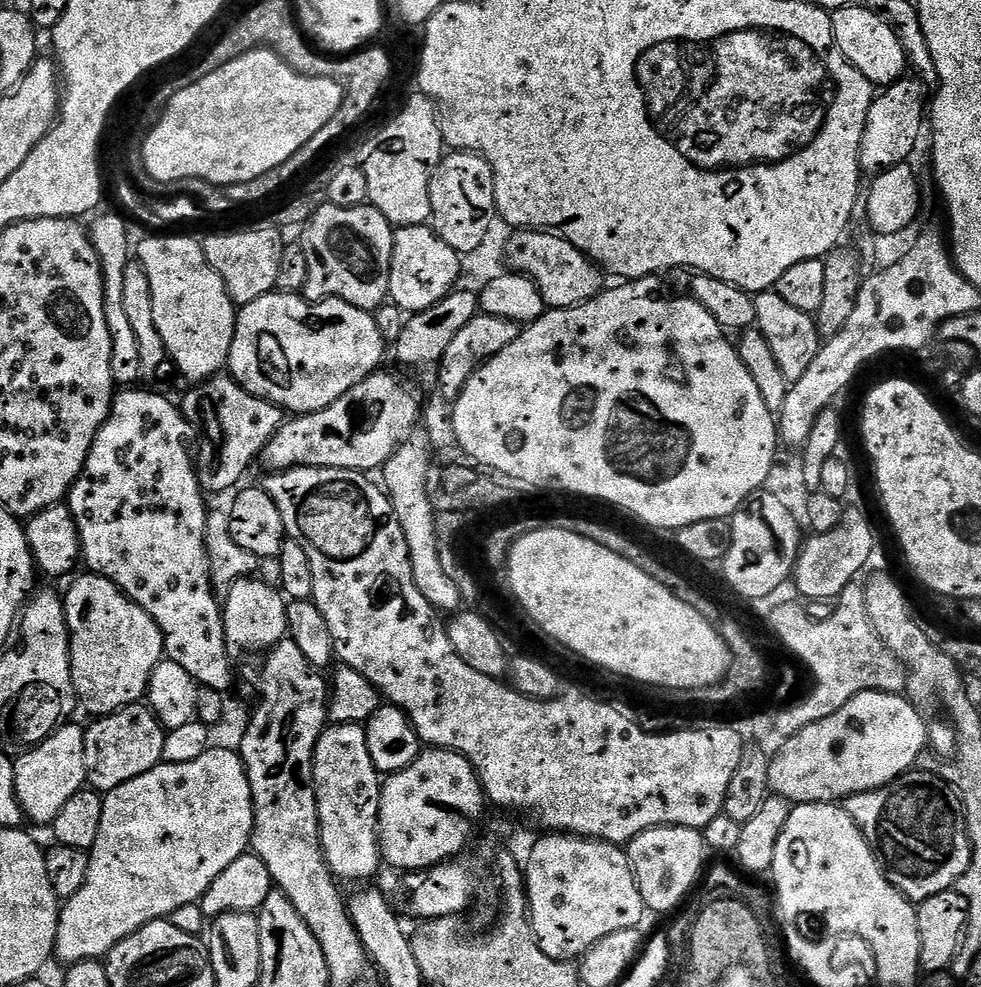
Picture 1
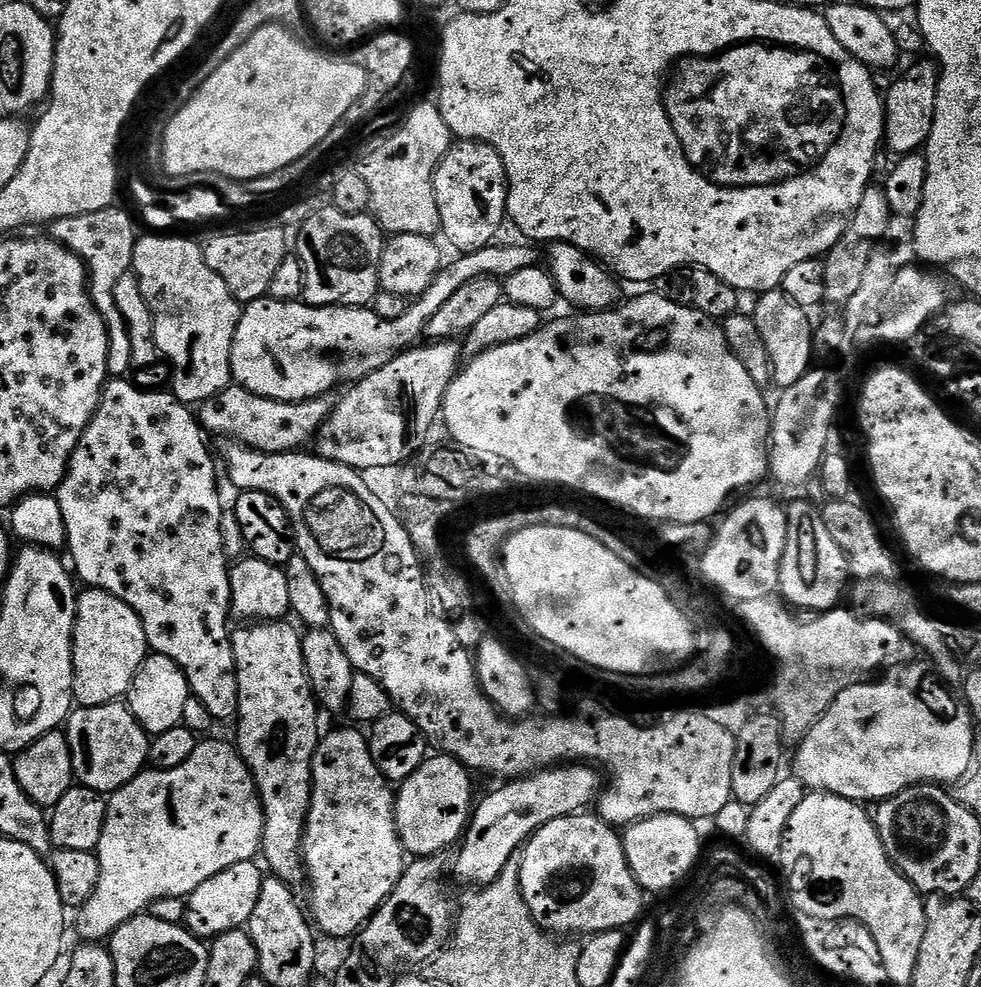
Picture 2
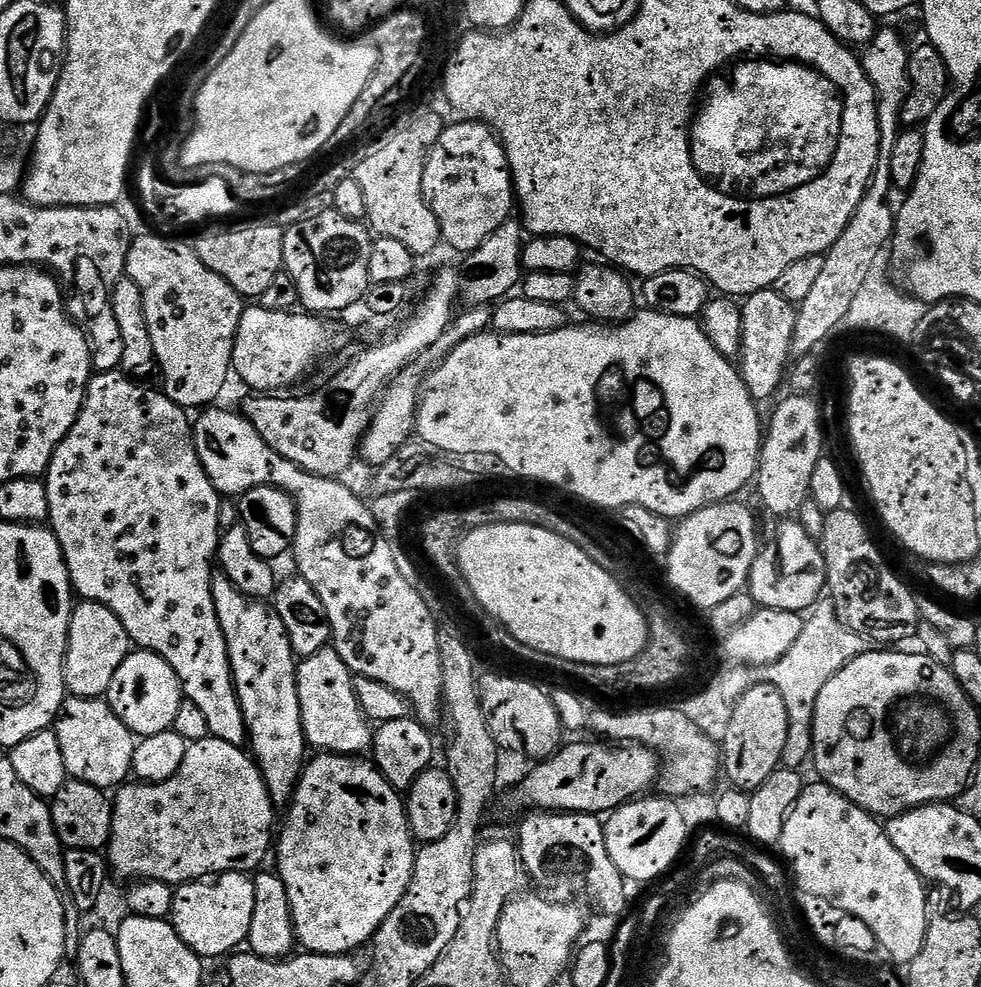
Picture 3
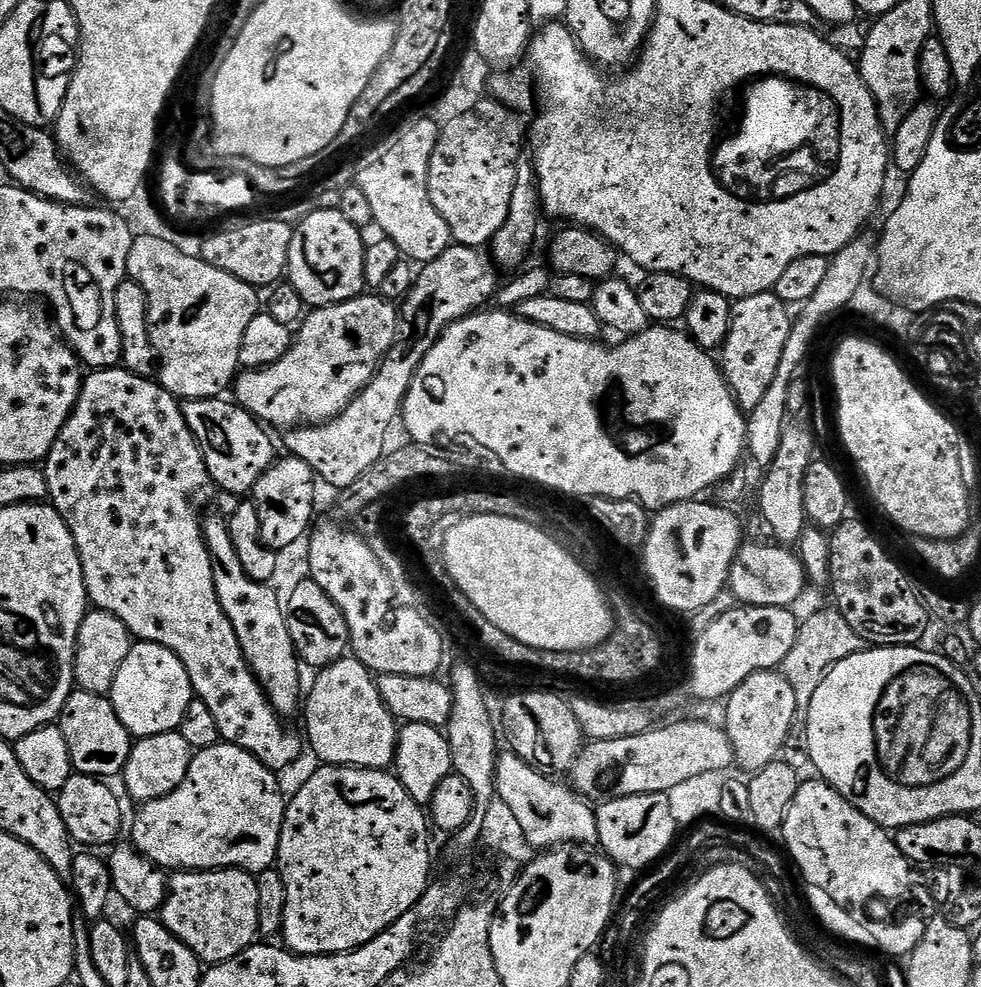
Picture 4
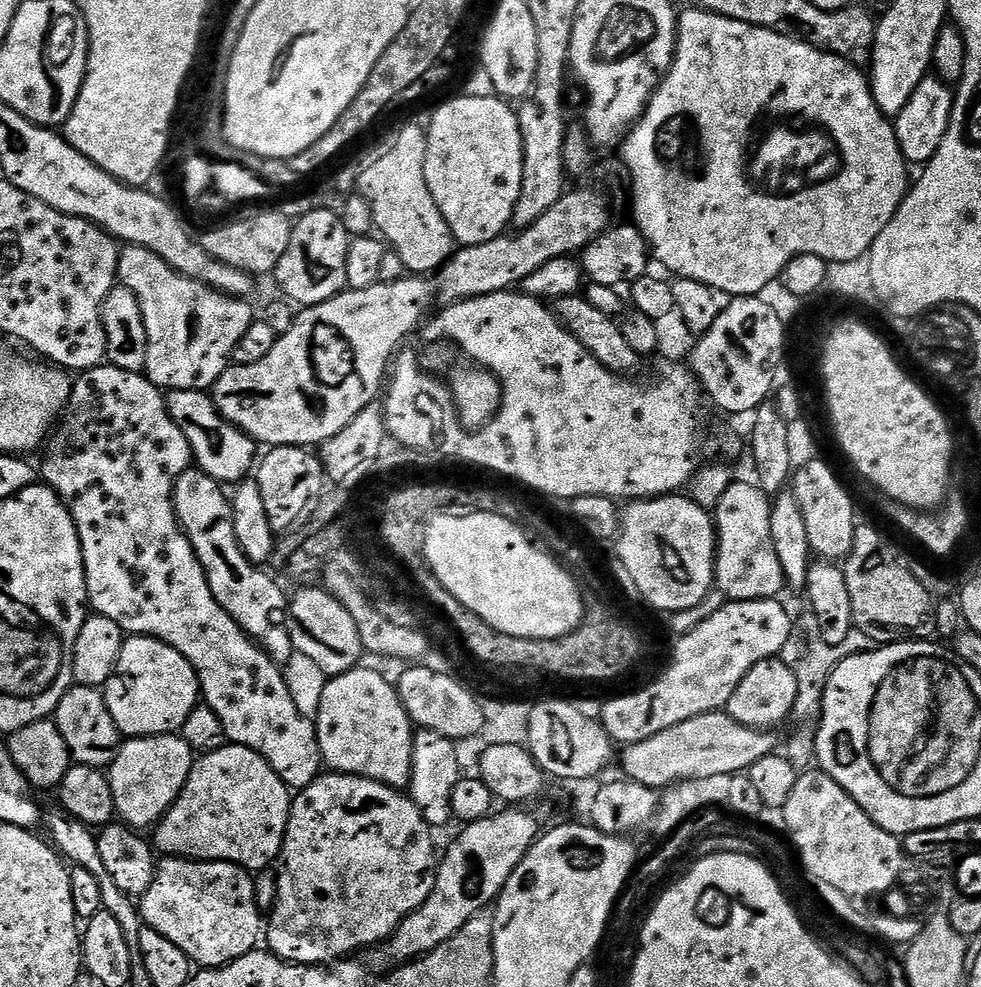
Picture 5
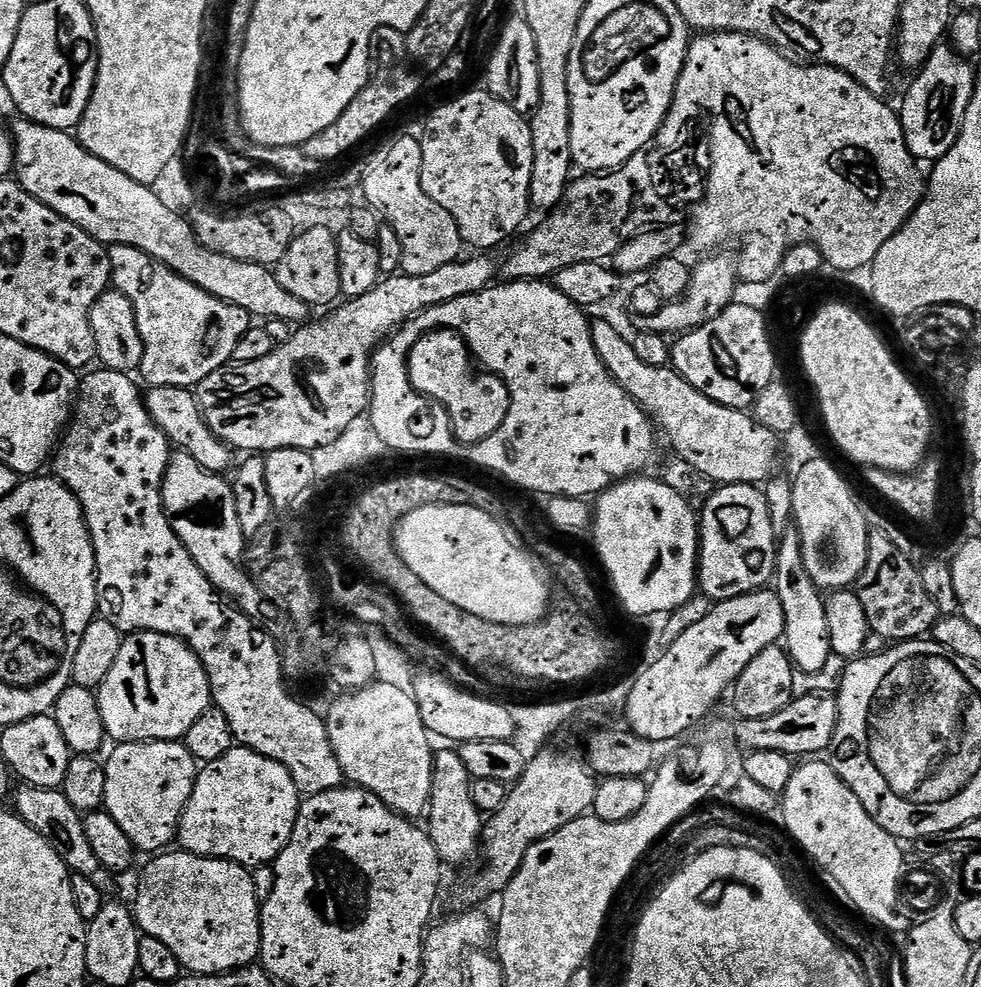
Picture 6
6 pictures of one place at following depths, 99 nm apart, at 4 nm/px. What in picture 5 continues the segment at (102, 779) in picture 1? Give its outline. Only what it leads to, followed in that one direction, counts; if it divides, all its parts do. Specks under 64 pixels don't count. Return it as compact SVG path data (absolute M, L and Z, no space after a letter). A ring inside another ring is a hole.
M81 684L69 688L58 702L54 722L66 742L69 757L75 763L104 770L114 762L122 743L122 734L106 706L101 689L87 688Z

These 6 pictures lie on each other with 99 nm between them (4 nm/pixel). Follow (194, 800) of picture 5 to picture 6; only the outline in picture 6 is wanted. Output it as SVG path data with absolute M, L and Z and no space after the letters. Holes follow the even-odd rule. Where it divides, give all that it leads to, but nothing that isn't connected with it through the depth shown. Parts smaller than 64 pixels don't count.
M233 746L222 758L209 760L197 771L196 784L192 787L192 793L188 799L188 805L184 807L184 813L180 815L180 827L178 829L178 844L185 852L192 852L195 856L212 856L216 860L232 860L235 864L243 864L249 870L255 870L261 866L268 866L280 855L280 851L288 844L292 836L292 825L296 823L296 813L300 811L302 793L296 788L291 774L278 762L266 758L249 748Z

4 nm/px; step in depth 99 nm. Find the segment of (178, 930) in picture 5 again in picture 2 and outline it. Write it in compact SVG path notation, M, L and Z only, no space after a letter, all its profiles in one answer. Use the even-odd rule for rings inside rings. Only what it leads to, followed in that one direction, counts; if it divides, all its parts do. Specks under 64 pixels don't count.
M247 860L238 862L238 866L230 866L230 870L222 870L222 874L214 874L214 878L209 878L207 882L202 882L202 886L198 886L198 890L194 890L186 898L188 931L201 941L211 942L230 930L244 928L254 914L254 906L258 906L258 894L262 894L262 882L265 878L265 869L256 860Z

